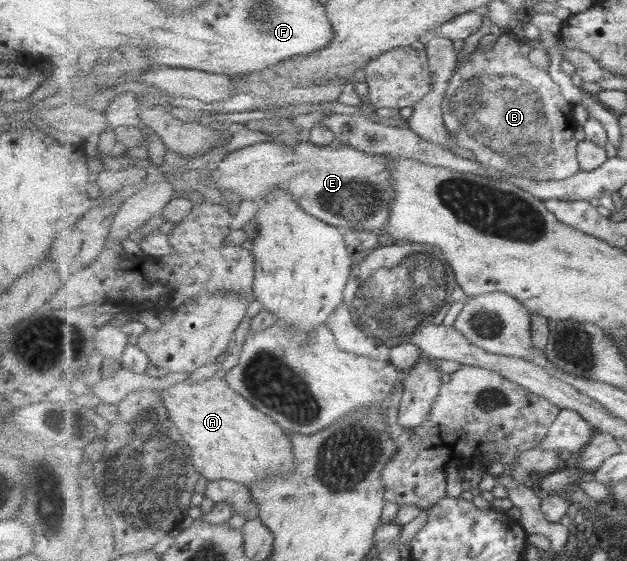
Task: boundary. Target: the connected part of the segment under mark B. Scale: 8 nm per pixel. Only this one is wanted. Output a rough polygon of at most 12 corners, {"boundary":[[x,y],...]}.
{"boundary":[[514,31],[458,63],[444,122],[484,166],[581,172],[574,104]]}

